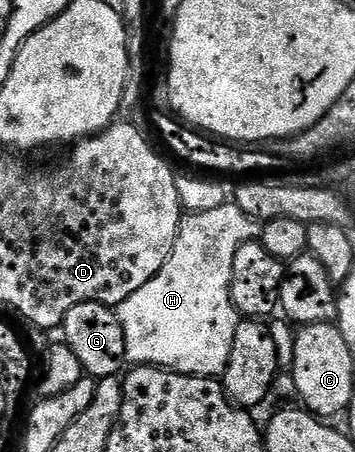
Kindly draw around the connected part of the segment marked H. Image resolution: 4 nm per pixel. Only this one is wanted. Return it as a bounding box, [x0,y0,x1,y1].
[117,204,263,378]

